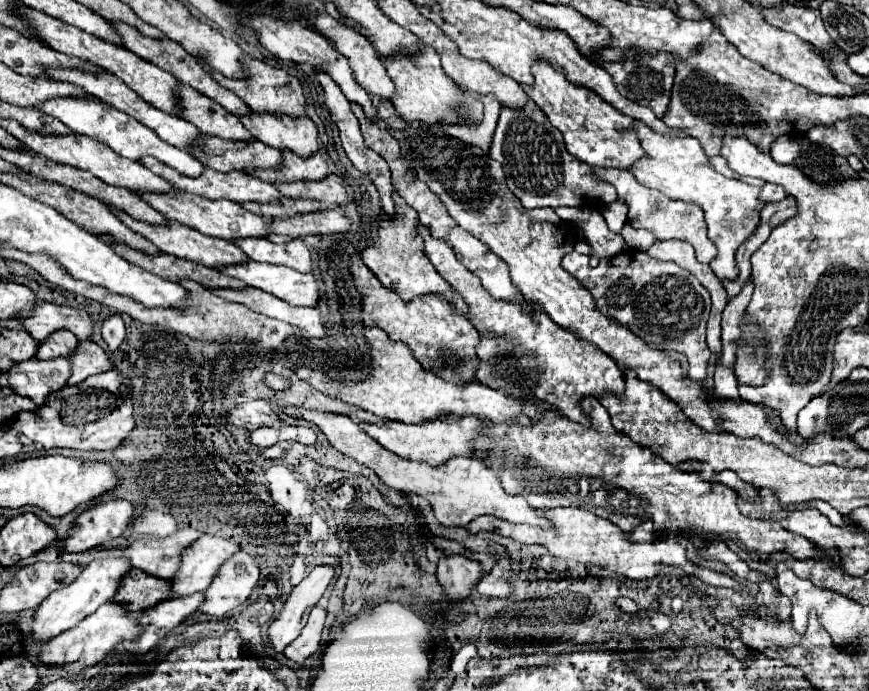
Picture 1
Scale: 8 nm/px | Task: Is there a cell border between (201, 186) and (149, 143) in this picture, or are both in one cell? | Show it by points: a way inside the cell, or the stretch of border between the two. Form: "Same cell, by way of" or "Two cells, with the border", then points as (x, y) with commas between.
Two cells, with the border (141, 163), (142, 158), (152, 157), (155, 158), (155, 161), (163, 162), (163, 165), (178, 171), (180, 174), (195, 179), (202, 177), (205, 167)

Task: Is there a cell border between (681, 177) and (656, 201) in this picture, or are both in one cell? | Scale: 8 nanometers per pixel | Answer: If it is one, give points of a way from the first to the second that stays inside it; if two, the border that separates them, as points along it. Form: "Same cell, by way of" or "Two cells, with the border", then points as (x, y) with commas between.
Two cells, with the border (629, 170), (638, 179), (638, 182), (641, 182), (644, 186), (659, 190), (672, 200), (681, 200), (698, 205), (703, 210), (707, 229)

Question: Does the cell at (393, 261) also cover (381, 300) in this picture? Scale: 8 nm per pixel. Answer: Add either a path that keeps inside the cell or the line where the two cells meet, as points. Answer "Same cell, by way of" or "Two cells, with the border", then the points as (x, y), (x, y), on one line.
Two cells, with the border (361, 253), (362, 260), (366, 263), (366, 266), (369, 266), (370, 270), (375, 274), (376, 282), (382, 283), (382, 286), (385, 286), (388, 290)

